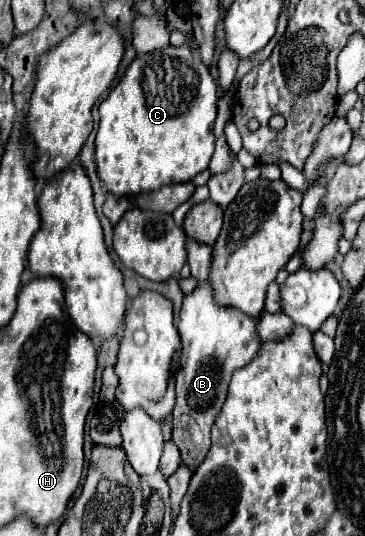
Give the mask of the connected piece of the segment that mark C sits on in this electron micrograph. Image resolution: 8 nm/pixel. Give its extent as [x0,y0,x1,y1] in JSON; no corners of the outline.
[96,46,218,196]

